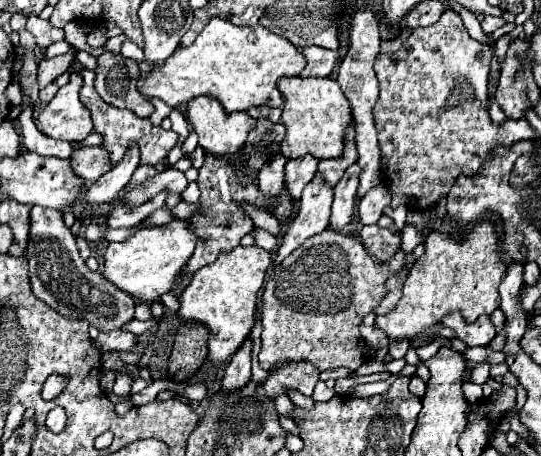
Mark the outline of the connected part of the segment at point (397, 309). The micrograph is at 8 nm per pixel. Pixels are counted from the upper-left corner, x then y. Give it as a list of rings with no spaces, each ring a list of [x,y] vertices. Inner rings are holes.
[[[485,219],[477,223],[465,237],[453,237],[443,231],[431,231],[425,239],[425,253],[413,263],[401,291],[397,305],[377,317],[375,327],[395,339],[411,339],[415,335],[437,329],[443,315],[461,311],[467,323],[473,323],[479,315],[491,315],[499,309],[499,283],[507,271],[507,261],[497,247],[495,225]]]

